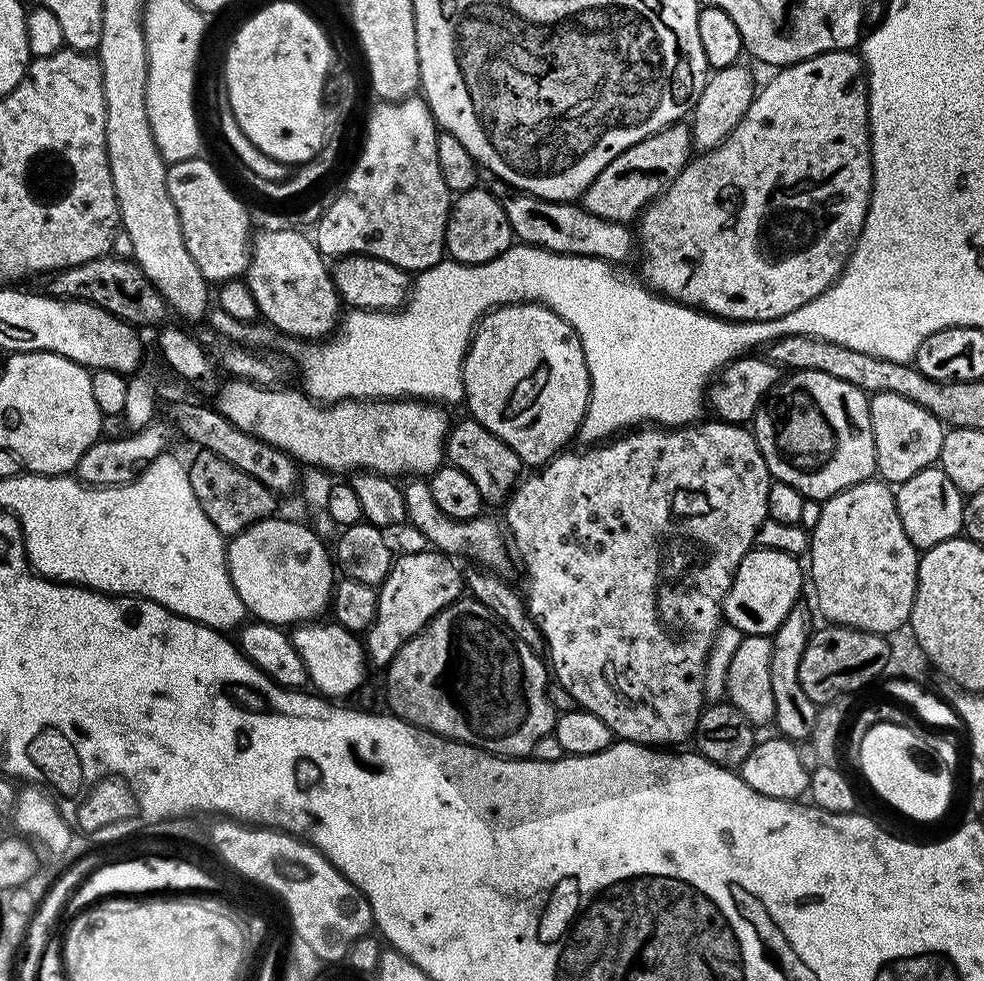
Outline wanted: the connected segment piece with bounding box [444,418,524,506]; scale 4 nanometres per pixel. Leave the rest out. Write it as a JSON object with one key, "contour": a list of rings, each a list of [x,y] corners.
{"contour":[[[471,418],[460,420],[457,424],[455,421],[449,427],[448,439],[444,442],[444,454],[451,467],[462,470],[462,474],[466,474],[466,478],[470,478],[474,486],[478,486],[478,494],[482,494],[489,505],[503,505],[522,476],[524,465],[518,454],[514,454],[514,450],[510,450],[510,446],[502,442],[502,438],[490,434],[486,426]]]}

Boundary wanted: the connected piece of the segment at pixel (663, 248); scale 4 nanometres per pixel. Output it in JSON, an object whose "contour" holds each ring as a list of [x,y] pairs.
{"contour":[[[852,50],[847,52],[827,52],[809,60],[800,60],[797,64],[789,64],[787,68],[779,69],[775,75],[776,77],[765,88],[763,85],[757,91],[752,100],[750,110],[746,110],[742,122],[738,122],[738,126],[734,126],[731,134],[716,148],[712,148],[709,152],[697,155],[689,160],[687,166],[678,174],[678,178],[674,178],[671,186],[665,188],[655,200],[651,201],[638,217],[638,225],[640,224],[640,232],[638,228],[638,248],[639,251],[640,248],[644,251],[644,261],[640,264],[640,272],[644,275],[642,277],[643,283],[651,288],[653,292],[674,300],[677,304],[687,304],[690,308],[695,308],[701,312],[709,312],[712,316],[719,316],[722,320],[777,320],[794,310],[798,310],[798,306],[818,298],[818,294],[825,292],[840,277],[840,273],[844,271],[844,263],[848,260],[852,249],[855,248],[856,240],[859,238],[862,226],[866,222],[868,203],[872,197],[872,143],[868,137],[868,74],[864,70],[863,59]]]}

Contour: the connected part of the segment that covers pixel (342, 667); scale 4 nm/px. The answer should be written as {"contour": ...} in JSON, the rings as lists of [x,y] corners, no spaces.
{"contour":[[[309,622],[293,627],[290,635],[294,650],[298,650],[306,666],[311,687],[325,698],[344,698],[340,696],[348,696],[363,686],[368,668],[370,669],[370,661],[365,645],[357,633],[348,632],[335,622],[324,623]]]}

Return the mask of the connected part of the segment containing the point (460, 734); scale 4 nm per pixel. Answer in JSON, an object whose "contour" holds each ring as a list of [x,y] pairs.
{"contour":[[[455,600],[424,627],[419,636],[405,642],[387,665],[388,704],[407,724],[425,732],[457,740],[482,752],[505,758],[528,758],[538,738],[553,735],[557,710],[548,697],[550,672],[537,649],[526,646],[482,602]]]}

